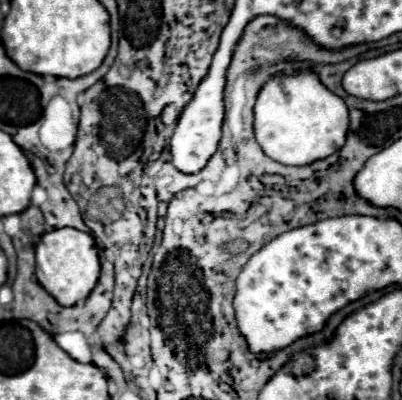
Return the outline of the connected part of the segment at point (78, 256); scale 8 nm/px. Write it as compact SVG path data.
M62 227L54 229L50 233L44 233L42 239L36 245L36 277L40 285L64 307L70 307L78 303L80 299L86 299L90 291L94 289L100 275L100 257L98 249L94 245L92 235Z

